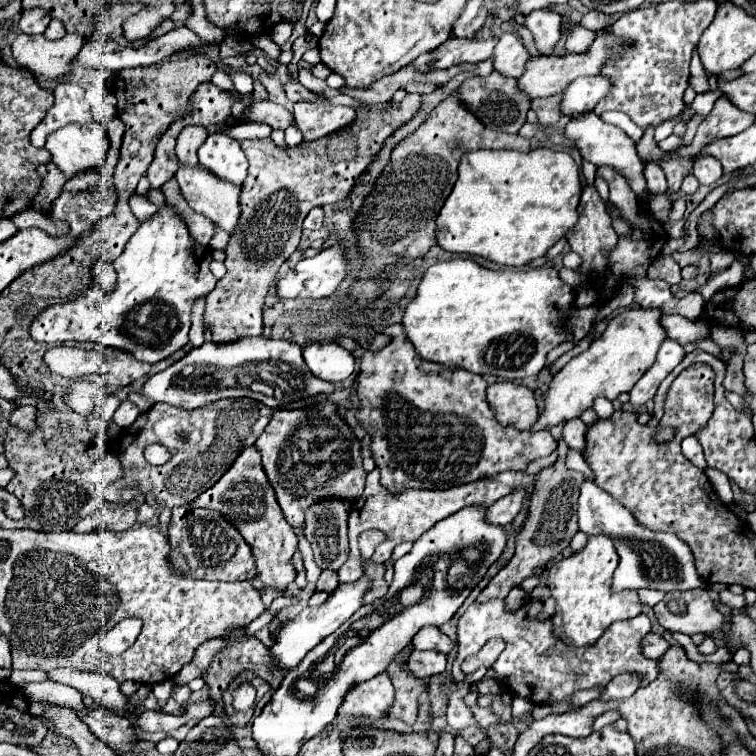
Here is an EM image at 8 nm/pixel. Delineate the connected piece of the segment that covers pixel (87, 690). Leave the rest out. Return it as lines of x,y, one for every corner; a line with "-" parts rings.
56,668
48,672
48,680
72,686
82,696
90,696
114,712
120,712
126,704
126,696
120,692
118,682
108,674
82,672
82,670
72,670
72,668

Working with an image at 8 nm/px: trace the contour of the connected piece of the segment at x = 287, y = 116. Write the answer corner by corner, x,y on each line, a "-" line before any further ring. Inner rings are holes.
262,100
262,102
254,102
250,104
250,110
246,112
246,116
242,120
252,120
252,122
266,122
272,128
282,128
286,130
288,126
294,124
292,120
292,112
286,110
284,106
278,106
270,100

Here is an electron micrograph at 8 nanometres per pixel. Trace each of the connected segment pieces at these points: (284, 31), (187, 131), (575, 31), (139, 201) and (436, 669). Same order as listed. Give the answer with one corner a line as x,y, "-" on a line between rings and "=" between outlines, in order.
282,22
273,26
270,29
269,35
274,43
281,46
290,38
292,29
293,26
291,24
=
202,126
184,128
184,132
178,136
178,142
176,142
176,156
180,164
196,166
198,164
196,150
204,144
206,138
208,138
208,132
=
574,24
574,28
568,32
566,36
566,50
570,54
580,54
580,52
586,52
594,40
594,32
580,26
580,24
=
134,194
134,196
130,198
130,208
132,208
134,216
136,216
140,222
142,222
142,220
150,220
150,216
158,212
158,208
156,208
150,200
146,200
146,198
138,196
138,194
=
414,650
408,660
408,668
416,678
430,678
434,674
444,672
446,654
436,652
436,650
424,650
424,652

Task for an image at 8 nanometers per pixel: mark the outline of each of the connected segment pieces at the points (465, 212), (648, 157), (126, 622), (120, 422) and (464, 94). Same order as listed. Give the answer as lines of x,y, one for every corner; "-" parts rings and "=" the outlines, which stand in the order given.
550,148
530,150
528,154
516,150
466,152
460,160
458,180
452,194
438,214
436,244
446,252
482,256
502,266
526,266
528,262
544,256
576,224
580,192
580,170
566,152
=
648,128
646,132
644,132
644,136
642,136
642,140
636,144
636,148
638,148
638,156
644,160
644,162
656,162
664,152
656,146
656,142
654,142
654,130
652,128
=
126,618
122,620
104,636
102,648
108,654
120,654
120,652
124,652
128,646
134,644
134,640
140,634
140,628
142,628
142,622
138,618
=
126,400
126,402
122,402
120,408
116,410
114,422
116,422
118,428
128,428
138,416
140,416
140,410
136,408
136,404
132,404
130,400
=
496,70
490,76
474,76
462,82
462,86
458,88
458,96
460,102
474,112
474,116
492,130
502,130
502,132
510,132
510,134
518,134
518,130
522,128
522,124
526,122
526,112
530,108
530,100
518,90
516,80
514,78
504,78
500,76

